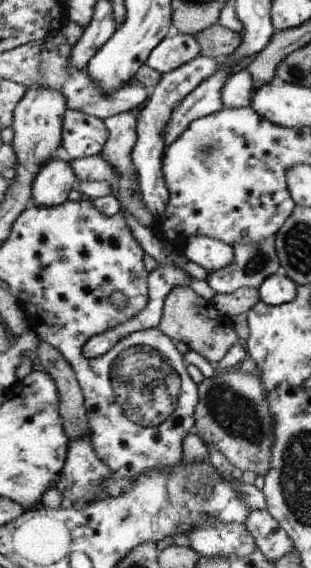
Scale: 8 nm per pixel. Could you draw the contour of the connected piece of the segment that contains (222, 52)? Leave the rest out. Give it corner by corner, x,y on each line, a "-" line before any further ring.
218,23
195,36
204,57
227,57
233,55
243,42
241,33
224,28

